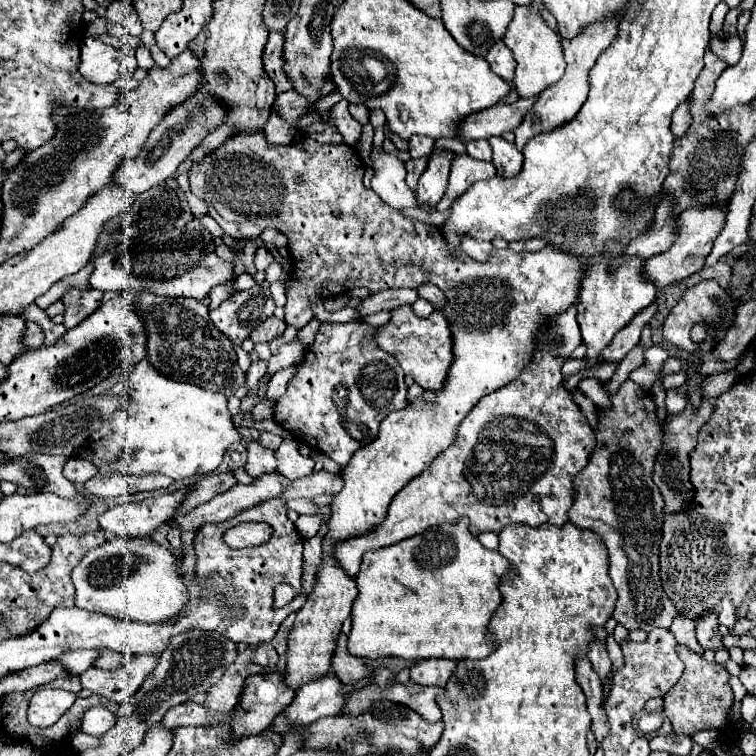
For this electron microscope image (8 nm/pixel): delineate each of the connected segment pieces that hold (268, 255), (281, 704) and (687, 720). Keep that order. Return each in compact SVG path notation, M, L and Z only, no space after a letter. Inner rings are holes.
M268 247L256 249L256 253L254 253L254 265L256 265L258 271L266 271L272 261L274 261L274 255L272 255L272 251Z
M278 671L272 673L262 673L262 675L252 675L246 679L244 683L244 691L240 697L240 703L236 705L236 713L234 713L234 721L230 723L232 733L236 737L248 737L248 735L260 735L262 731L266 731L270 727L270 723L274 721L276 715L280 715L296 697L296 691L292 687L286 685L284 675ZM272 697L270 703L266 703L266 699Z
M680 645L678 655L684 661L686 669L682 673L682 679L674 689L670 689L668 695L664 695L664 713L672 721L674 733L686 735L686 733L698 733L702 729L716 727L722 733L722 743L728 743L728 735L734 733L734 725L728 725L726 721L726 707L732 701L732 689L728 683L728 671L720 663L708 663L700 653L694 653L692 649Z

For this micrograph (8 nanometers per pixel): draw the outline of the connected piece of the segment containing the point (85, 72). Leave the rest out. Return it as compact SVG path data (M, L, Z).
M84 39L80 47L80 73L92 83L112 83L118 79L120 51L98 39Z

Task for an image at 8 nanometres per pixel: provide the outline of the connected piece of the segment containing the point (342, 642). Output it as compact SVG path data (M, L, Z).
M340 633L338 641L336 641L336 651L332 655L332 669L334 673L348 685L358 683L360 679L370 679L372 673L370 669L364 665L362 659L352 657L346 649L346 635Z

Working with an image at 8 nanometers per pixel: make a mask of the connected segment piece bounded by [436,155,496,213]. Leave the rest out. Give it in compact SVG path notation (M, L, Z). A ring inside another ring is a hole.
M454 155L452 165L450 165L450 179L448 179L448 189L444 193L444 197L440 199L440 203L436 205L436 211L446 211L450 209L452 201L456 197L460 197L460 193L464 193L468 187L472 187L476 181L482 179L490 179L496 175L496 169L492 163L486 161L478 161L472 159L468 155Z

